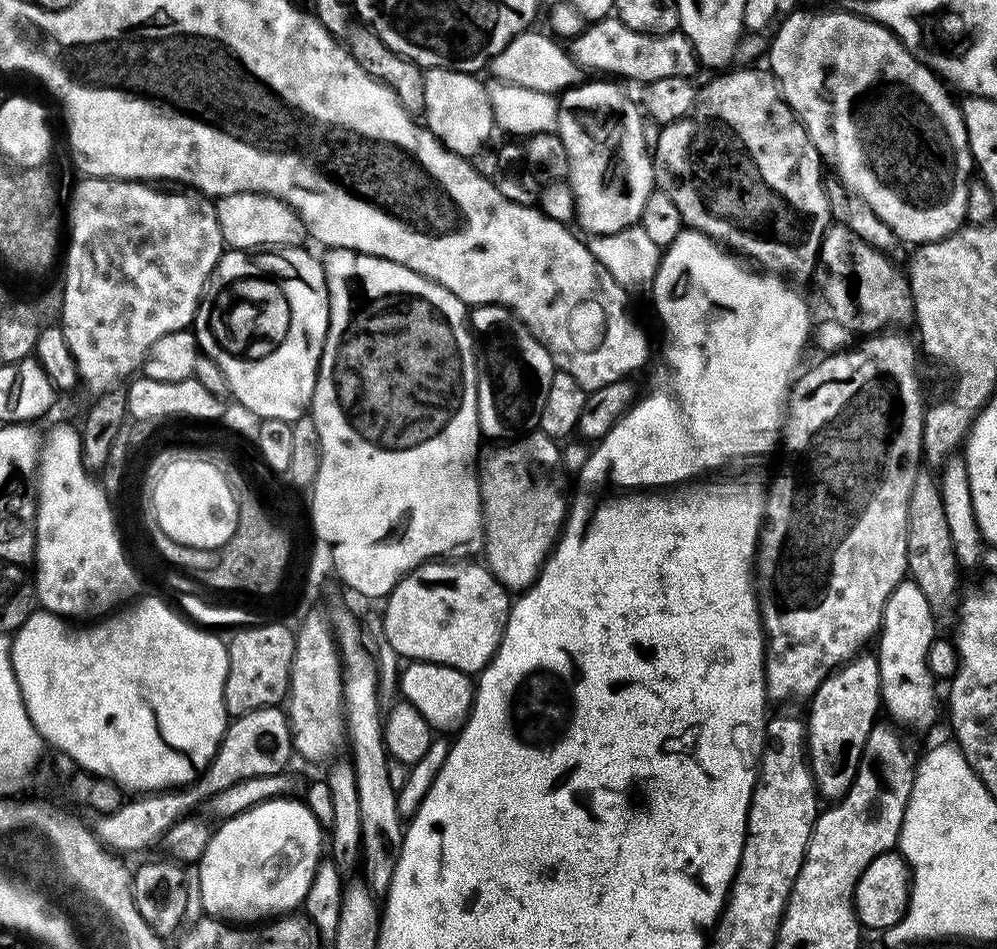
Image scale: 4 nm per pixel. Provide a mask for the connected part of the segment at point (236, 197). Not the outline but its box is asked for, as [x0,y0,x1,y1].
[215,192,306,250]

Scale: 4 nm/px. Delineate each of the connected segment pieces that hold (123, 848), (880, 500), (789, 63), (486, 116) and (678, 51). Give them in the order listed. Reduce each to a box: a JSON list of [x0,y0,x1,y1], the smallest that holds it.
[[94,707,293,853],[754,330,926,701],[766,11,974,242],[423,68,494,158],[570,16,700,84]]

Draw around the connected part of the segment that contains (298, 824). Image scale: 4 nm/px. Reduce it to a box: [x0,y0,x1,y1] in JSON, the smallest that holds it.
[200,799,322,922]

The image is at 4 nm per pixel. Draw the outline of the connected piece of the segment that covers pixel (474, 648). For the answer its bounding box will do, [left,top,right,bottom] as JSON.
[383,562,510,674]

